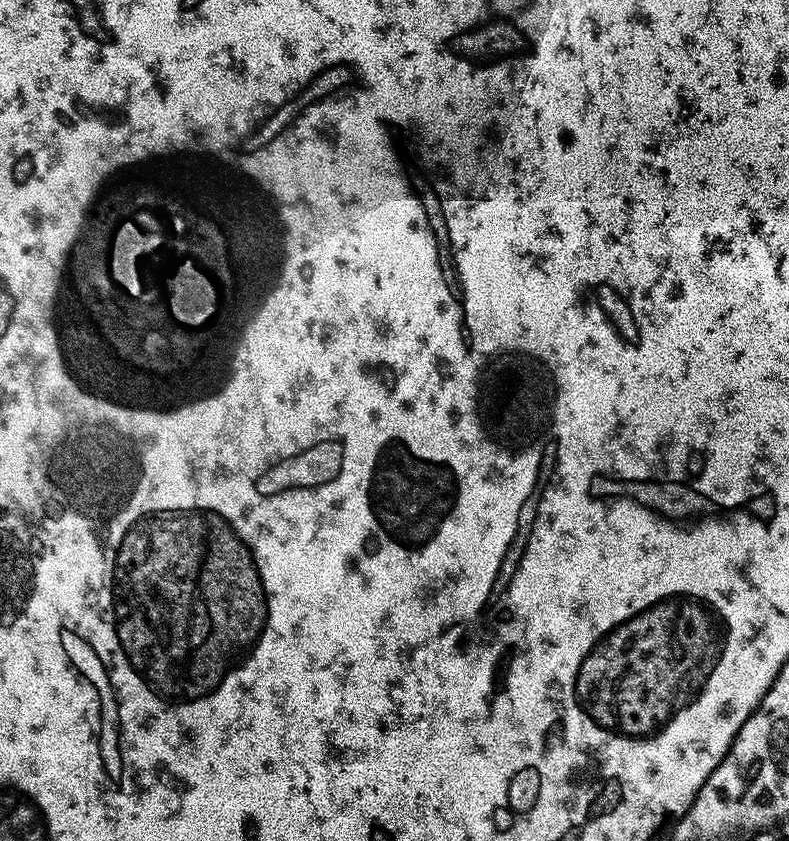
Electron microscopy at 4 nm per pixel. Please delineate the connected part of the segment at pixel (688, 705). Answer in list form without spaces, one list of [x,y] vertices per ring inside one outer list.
[[[687,590],[656,596],[655,602],[644,604],[637,612],[625,614],[624,620],[616,620],[614,626],[603,628],[600,636],[586,646],[584,657],[569,678],[576,712],[609,738],[652,744],[680,720],[680,712],[692,712],[704,700],[704,648],[728,648],[728,644],[732,644],[732,624],[728,624],[728,616],[716,608],[709,596],[696,596]]]

